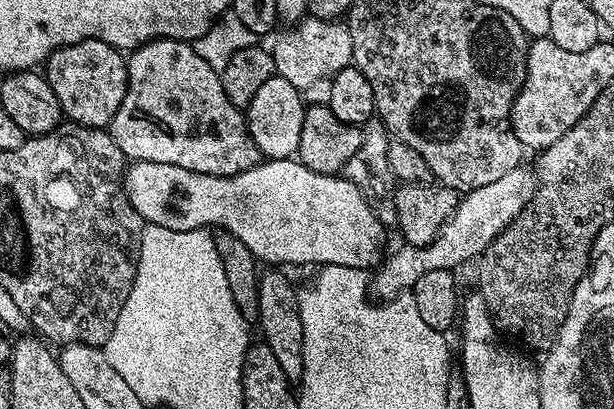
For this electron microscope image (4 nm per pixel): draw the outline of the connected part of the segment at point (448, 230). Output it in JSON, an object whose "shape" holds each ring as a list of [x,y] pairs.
{"shape":[[[521,165],[508,171],[508,175],[496,179],[496,183],[487,183],[485,187],[476,187],[471,193],[465,194],[464,203],[444,223],[438,232],[438,237],[431,245],[403,244],[394,254],[387,256],[382,264],[373,270],[374,282],[369,282],[368,289],[374,293],[379,302],[385,303],[394,300],[401,293],[413,290],[414,284],[428,271],[448,269],[457,270],[457,265],[465,261],[473,262],[481,257],[482,252],[489,247],[503,231],[511,225],[524,211],[532,198],[536,188],[536,173],[533,168],[526,169]]]}

